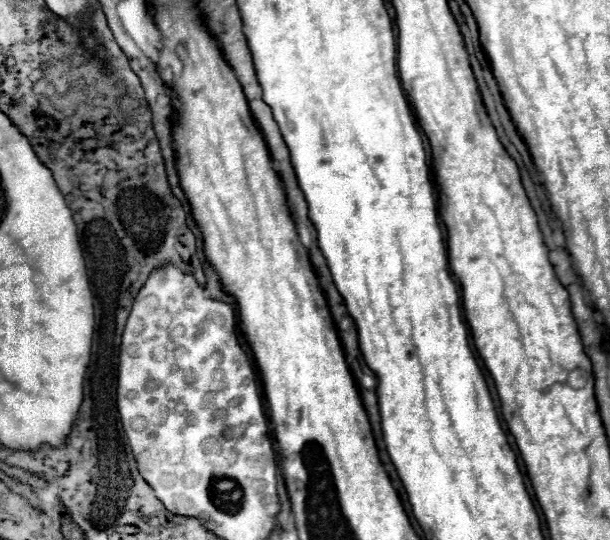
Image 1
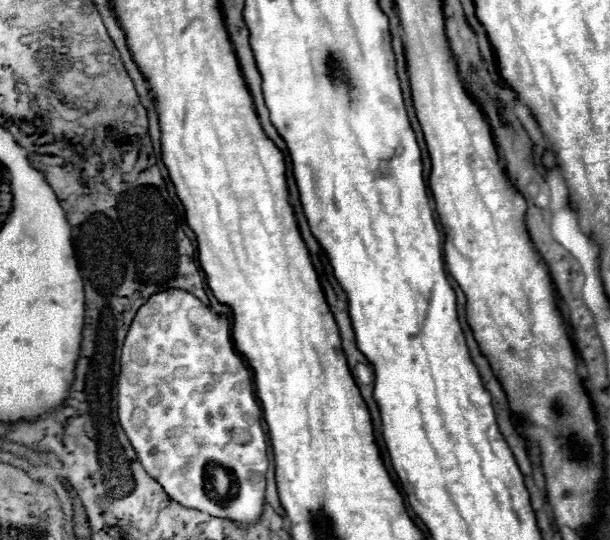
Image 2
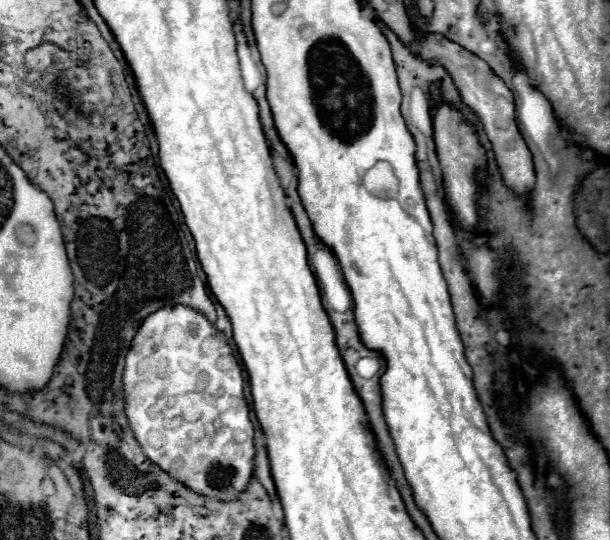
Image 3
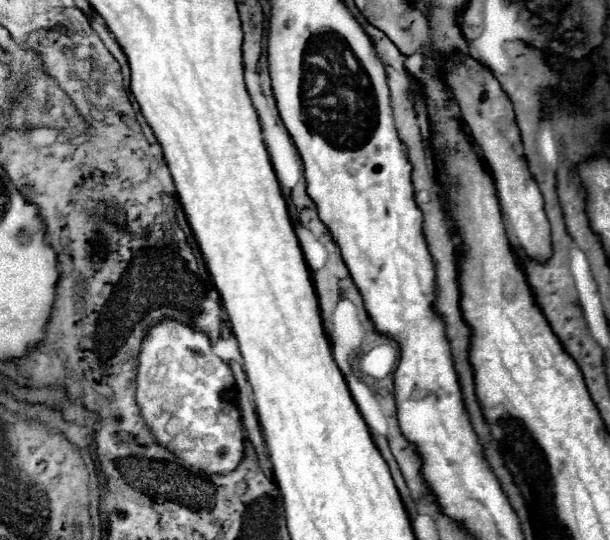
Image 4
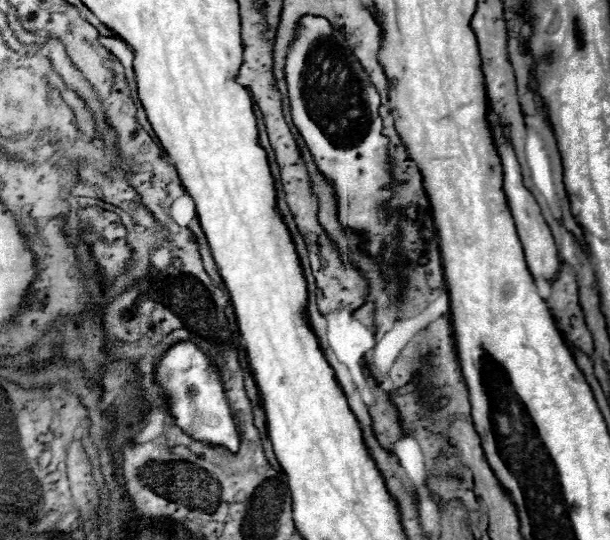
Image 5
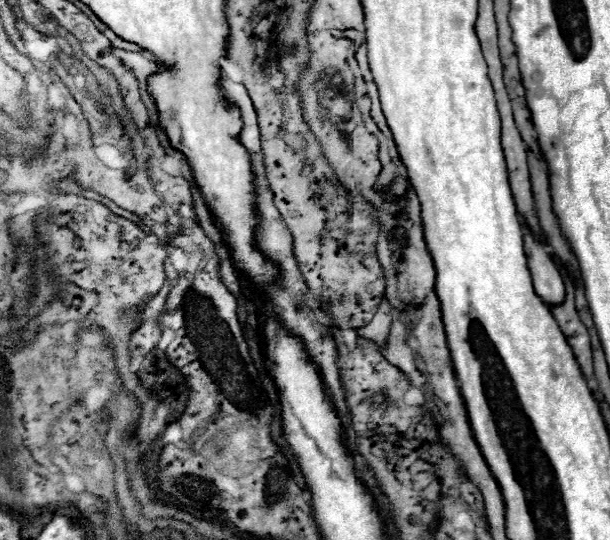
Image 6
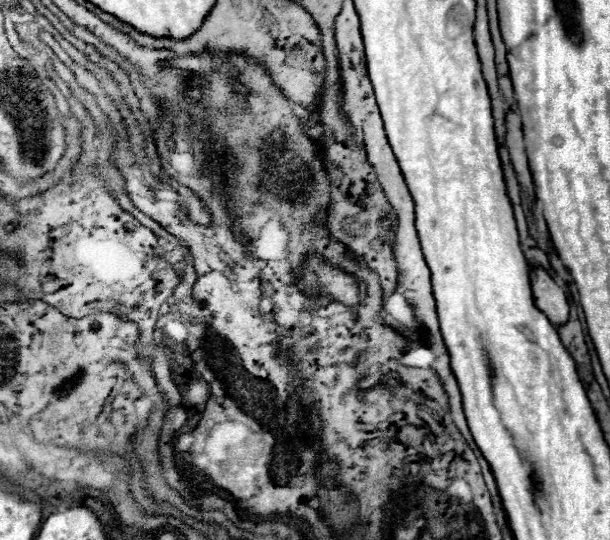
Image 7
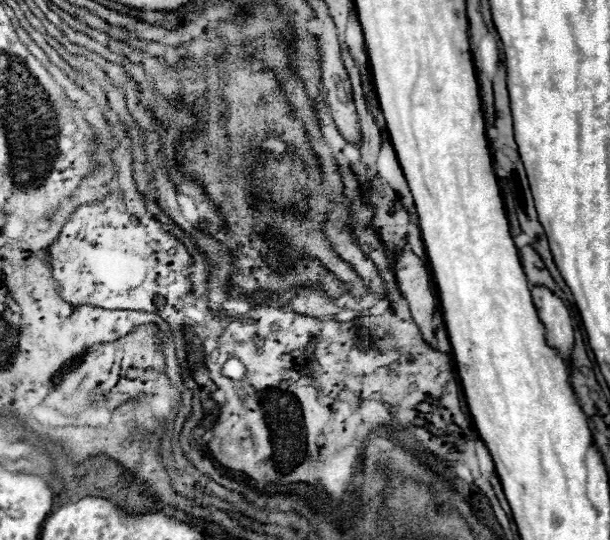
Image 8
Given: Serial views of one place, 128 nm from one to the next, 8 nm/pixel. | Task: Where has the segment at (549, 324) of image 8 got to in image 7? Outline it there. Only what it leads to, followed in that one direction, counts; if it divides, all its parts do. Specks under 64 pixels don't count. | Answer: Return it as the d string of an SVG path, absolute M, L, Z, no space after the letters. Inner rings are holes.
M534 266L530 270L532 280L532 292L536 306L548 316L548 320L554 326L560 326L568 320L568 300L564 290L556 284L556 280L540 266Z

